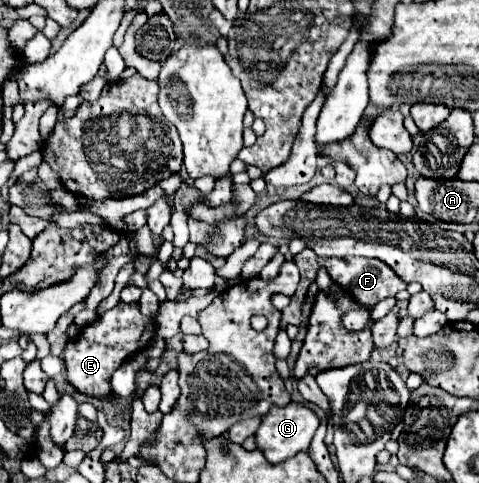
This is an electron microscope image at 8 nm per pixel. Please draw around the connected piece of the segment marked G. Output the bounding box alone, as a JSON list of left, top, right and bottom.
[254,402,320,464]

